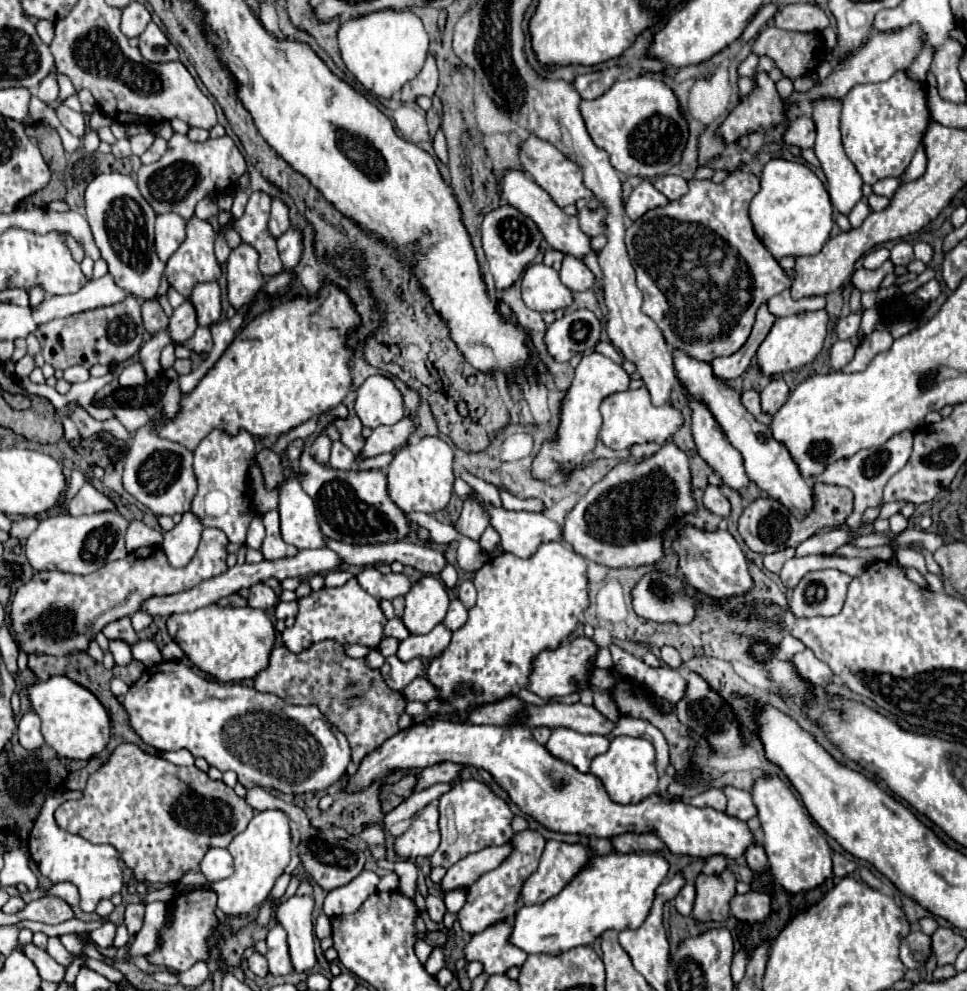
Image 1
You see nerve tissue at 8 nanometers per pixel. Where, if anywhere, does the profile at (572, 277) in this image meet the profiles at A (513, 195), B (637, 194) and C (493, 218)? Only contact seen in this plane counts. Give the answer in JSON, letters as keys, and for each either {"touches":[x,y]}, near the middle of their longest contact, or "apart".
{"A":{"touches":[573,256]},"B":"apart","C":"apart"}

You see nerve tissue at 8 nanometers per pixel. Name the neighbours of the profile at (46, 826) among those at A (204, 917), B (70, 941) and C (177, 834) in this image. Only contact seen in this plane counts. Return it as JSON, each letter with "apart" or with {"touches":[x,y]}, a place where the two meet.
{"A":"apart","B":"apart","C":{"touches":[80,835]}}

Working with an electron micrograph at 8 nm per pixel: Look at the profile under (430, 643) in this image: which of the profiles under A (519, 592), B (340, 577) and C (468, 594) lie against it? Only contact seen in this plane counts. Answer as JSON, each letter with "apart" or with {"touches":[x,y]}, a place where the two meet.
{"A":{"touches":[443,650]},"B":"apart","C":"apart"}

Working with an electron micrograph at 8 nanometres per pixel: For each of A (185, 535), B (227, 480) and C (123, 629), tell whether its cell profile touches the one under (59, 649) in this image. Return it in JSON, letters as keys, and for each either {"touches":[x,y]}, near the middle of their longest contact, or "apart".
{"A":{"touches":[189,560]},"B":{"touches":[222,530]},"C":{"touches":[114,620]}}

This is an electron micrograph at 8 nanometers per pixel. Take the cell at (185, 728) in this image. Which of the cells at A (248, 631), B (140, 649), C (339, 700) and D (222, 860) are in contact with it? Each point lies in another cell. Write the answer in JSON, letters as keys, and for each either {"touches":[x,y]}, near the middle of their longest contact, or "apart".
{"A":{"touches":[222,681]},"B":{"touches":[155,664]},"C":{"touches":[321,713]},"D":"apart"}

